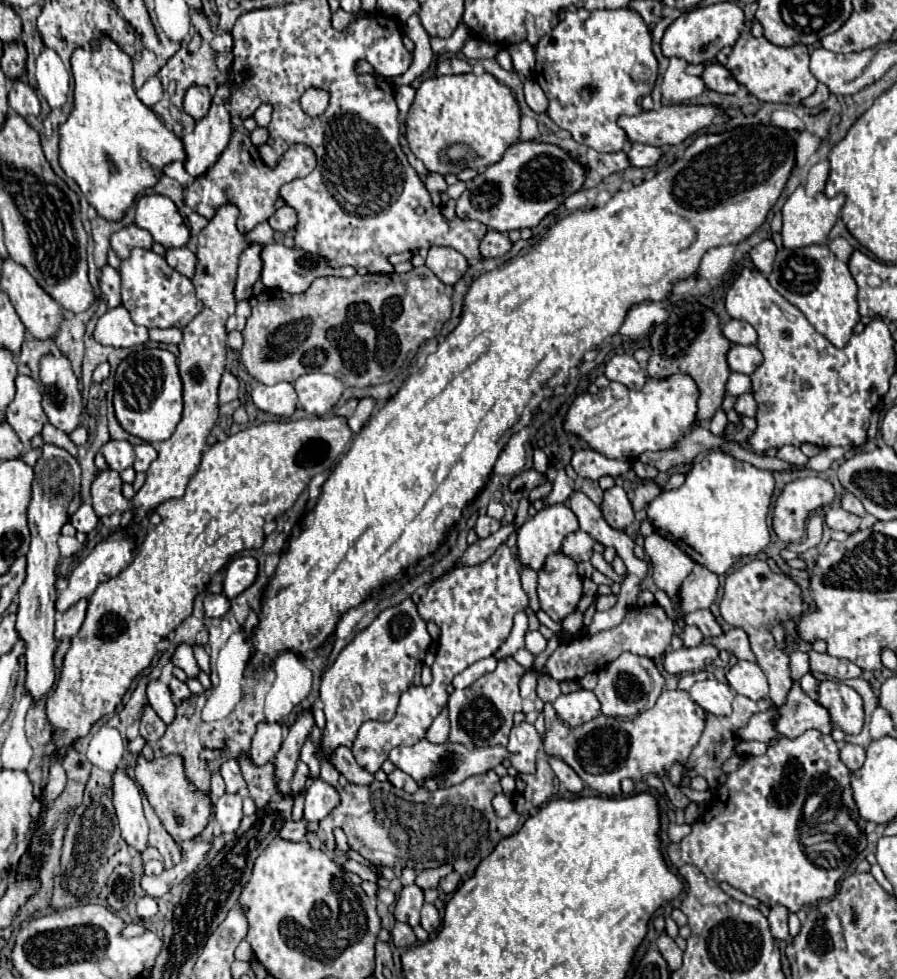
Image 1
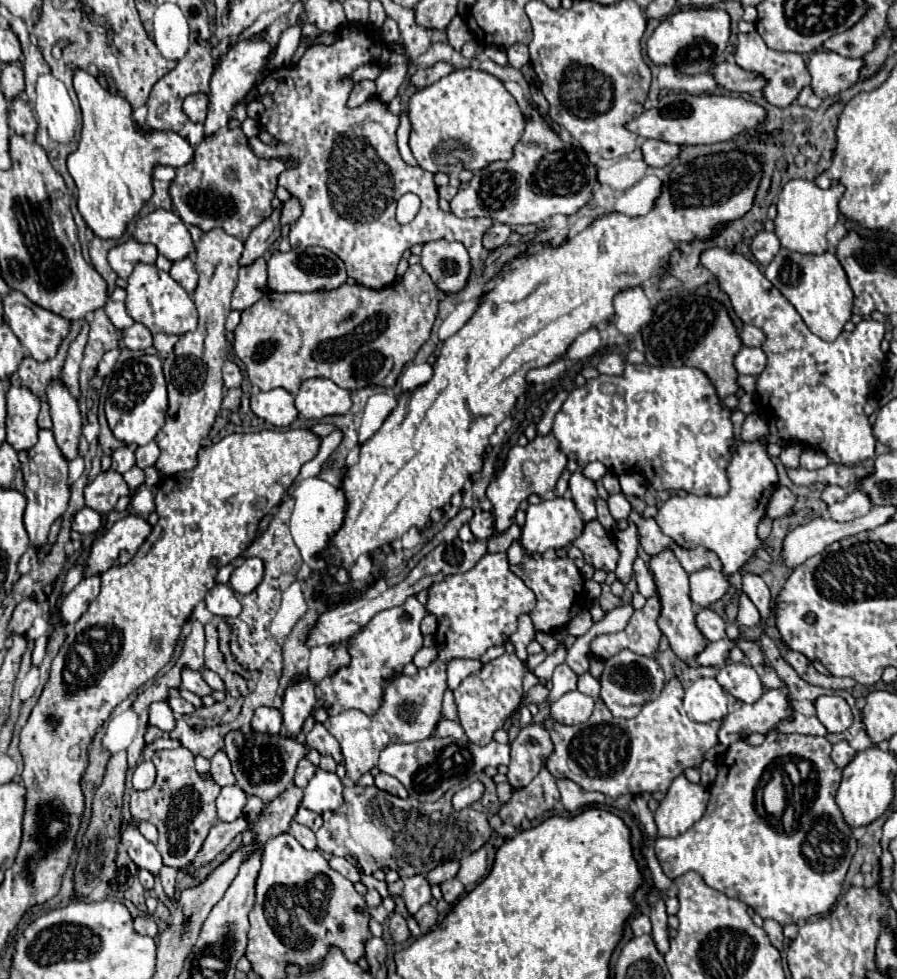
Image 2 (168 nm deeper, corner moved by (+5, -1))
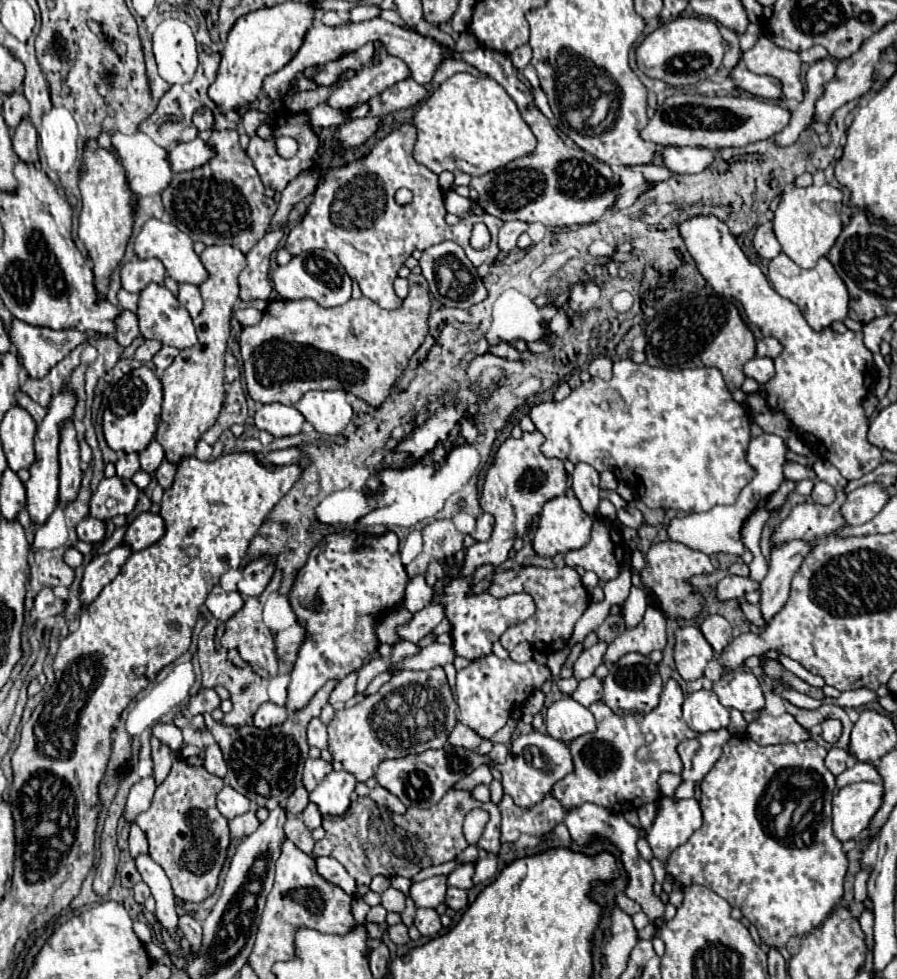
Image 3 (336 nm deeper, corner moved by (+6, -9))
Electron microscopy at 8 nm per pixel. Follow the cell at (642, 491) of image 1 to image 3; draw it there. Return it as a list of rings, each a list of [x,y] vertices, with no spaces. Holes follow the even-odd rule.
[[[658,542],[652,544],[650,550],[646,552],[646,568],[642,572],[642,584],[648,586],[656,598],[656,606],[668,614],[668,616],[682,616],[682,618],[692,618],[700,612],[702,604],[700,598],[692,592],[690,584],[686,582],[688,578],[700,574],[708,574],[715,570],[710,558],[702,552],[690,550],[684,544],[678,542]]]

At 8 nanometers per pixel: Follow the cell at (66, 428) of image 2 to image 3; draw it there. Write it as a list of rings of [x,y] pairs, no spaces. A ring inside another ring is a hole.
[[[64,420],[60,426],[60,500],[70,502],[76,498],[82,480],[80,446],[72,420]]]

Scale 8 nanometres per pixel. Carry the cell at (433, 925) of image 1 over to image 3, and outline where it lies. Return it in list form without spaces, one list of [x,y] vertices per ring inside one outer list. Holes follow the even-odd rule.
[[[418,908],[414,916],[414,926],[420,930],[422,936],[436,936],[442,928],[440,918],[432,908]]]

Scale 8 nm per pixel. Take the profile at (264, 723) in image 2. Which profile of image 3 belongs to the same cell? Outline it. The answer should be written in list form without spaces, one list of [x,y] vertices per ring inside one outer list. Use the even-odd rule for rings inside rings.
[[[264,702],[258,712],[254,714],[254,726],[256,728],[272,728],[278,724],[284,724],[288,716],[288,710],[284,706],[276,706],[272,702]]]

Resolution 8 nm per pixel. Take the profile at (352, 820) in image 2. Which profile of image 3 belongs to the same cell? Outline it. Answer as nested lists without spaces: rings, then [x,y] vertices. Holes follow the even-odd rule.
[[[452,788],[434,808],[420,810],[408,808],[406,814],[394,814],[386,808],[380,808],[370,798],[352,800],[350,808],[342,816],[324,816],[322,828],[326,836],[316,842],[312,856],[332,856],[336,858],[346,872],[356,880],[356,884],[370,884],[370,880],[378,874],[382,876],[404,876],[414,878],[422,868],[442,864],[454,860],[466,846],[466,838],[462,834],[462,822],[466,810],[458,810],[458,802],[472,802],[472,808],[484,808],[490,812],[490,820],[484,828],[484,834],[478,846],[490,854],[498,854],[500,850],[500,810],[494,802],[478,802],[472,792]]]

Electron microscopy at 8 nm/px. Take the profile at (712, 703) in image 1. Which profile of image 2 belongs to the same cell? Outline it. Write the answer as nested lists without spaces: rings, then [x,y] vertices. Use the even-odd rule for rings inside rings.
[[[699,678],[685,690],[683,708],[695,722],[723,720],[729,712],[727,692],[717,684],[715,678]]]

